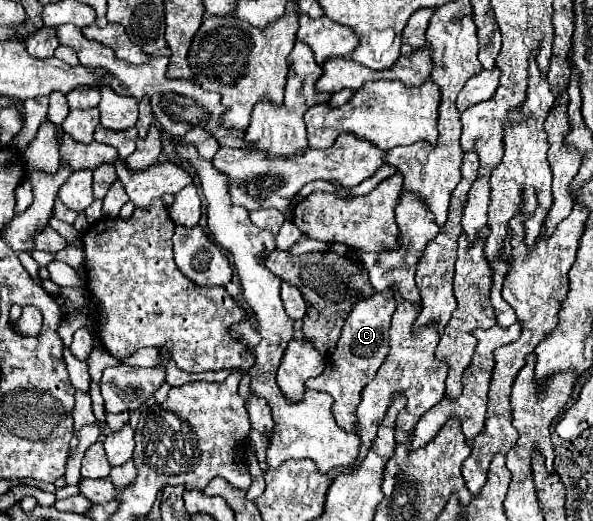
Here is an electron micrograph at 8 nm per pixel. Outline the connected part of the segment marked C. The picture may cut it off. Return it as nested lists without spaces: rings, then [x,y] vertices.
[[[384,291],[376,293],[368,299],[358,299],[356,307],[350,311],[346,325],[342,329],[342,337],[336,345],[336,351],[330,357],[330,367],[326,367],[318,377],[306,381],[308,389],[314,391],[326,391],[334,397],[334,405],[332,405],[332,415],[336,419],[336,423],[348,431],[348,433],[356,433],[356,407],[362,401],[362,389],[374,379],[378,367],[384,363],[386,353],[388,353],[388,327],[390,327],[390,319],[396,311],[396,299],[392,291]]]

